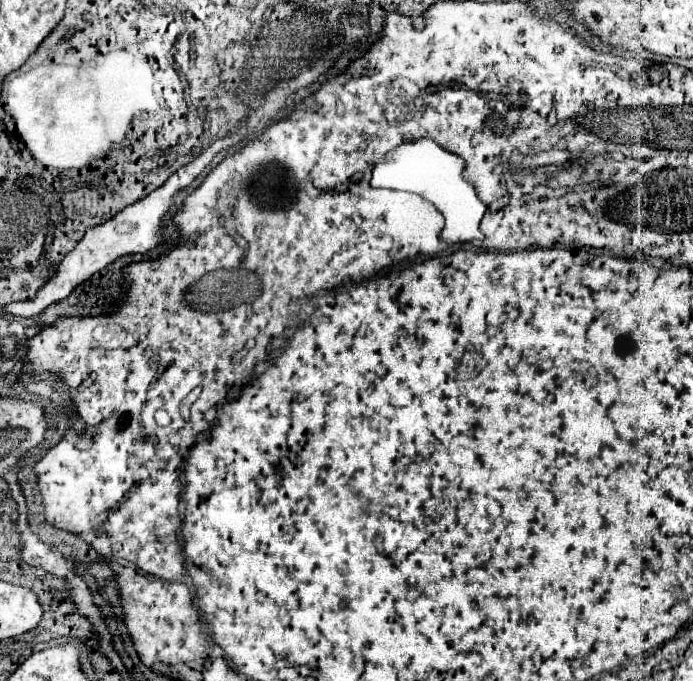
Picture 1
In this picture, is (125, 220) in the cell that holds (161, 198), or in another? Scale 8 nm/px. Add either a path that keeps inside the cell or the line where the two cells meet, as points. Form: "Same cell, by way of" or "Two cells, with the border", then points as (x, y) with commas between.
Same cell, by way of (143, 216)

